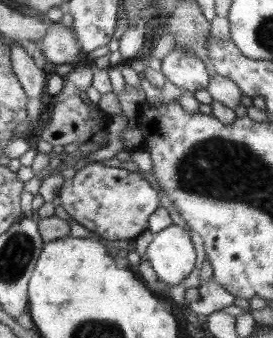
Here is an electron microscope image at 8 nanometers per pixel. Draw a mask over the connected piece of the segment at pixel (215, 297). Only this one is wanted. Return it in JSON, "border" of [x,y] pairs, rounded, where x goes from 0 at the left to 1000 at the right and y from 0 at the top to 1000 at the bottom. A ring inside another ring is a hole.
{"border":[[[780,822],[729,846],[733,876],[725,888],[678,893],[696,920],[718,926],[736,941],[758,938],[791,920],[813,920],[828,905],[850,905],[864,879],[842,864],[828,864],[802,846]]]}

